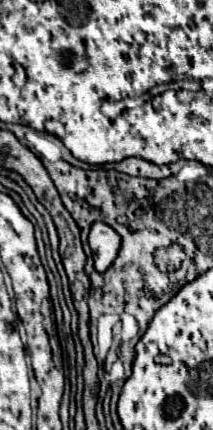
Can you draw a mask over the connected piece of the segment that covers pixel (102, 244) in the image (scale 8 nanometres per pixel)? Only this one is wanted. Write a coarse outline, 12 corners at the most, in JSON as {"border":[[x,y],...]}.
{"border":[[106,223],[90,229],[96,271],[104,273],[122,247],[122,237]]}

